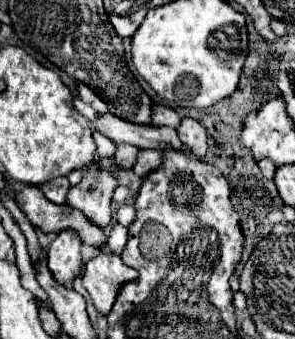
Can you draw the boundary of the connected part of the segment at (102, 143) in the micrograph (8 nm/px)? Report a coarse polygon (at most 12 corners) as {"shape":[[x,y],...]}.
{"shape":[[95,132],[93,140],[97,144],[99,156],[113,156],[115,144],[101,132]]}

